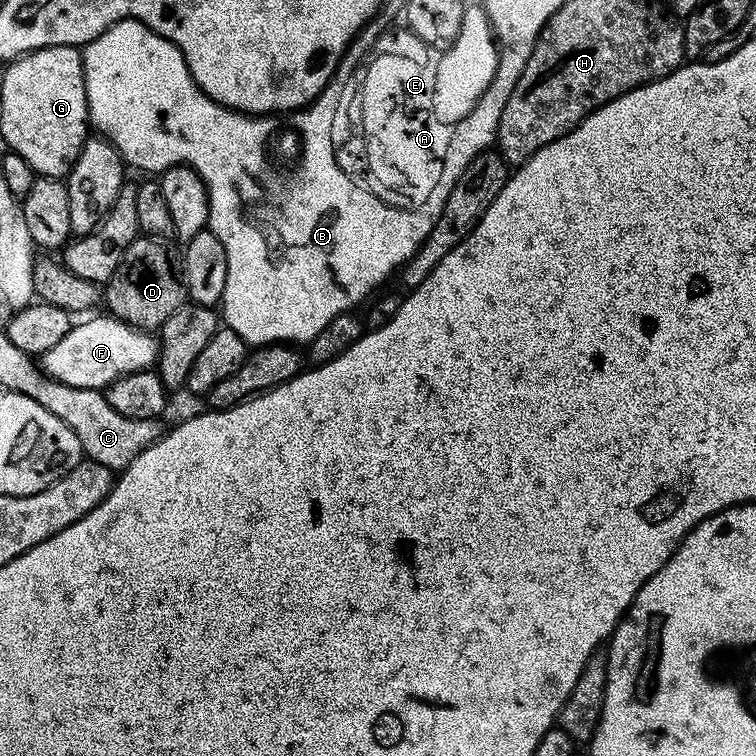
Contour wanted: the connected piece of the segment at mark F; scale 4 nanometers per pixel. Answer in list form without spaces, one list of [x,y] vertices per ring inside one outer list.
[[[111,314],[103,315],[96,316],[93,320],[84,320],[81,324],[73,323],[65,336],[51,350],[44,353],[42,368],[51,379],[75,388],[103,390],[118,378],[122,378],[131,372],[143,372],[151,369],[157,363],[158,340],[155,335],[138,328],[132,328],[129,324],[123,324],[122,321]]]

